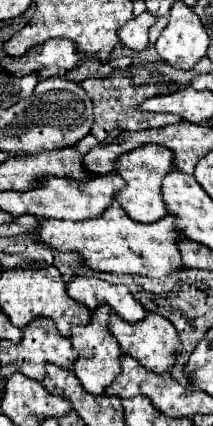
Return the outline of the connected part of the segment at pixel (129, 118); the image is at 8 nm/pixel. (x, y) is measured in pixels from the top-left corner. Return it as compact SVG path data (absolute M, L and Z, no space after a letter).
M115 71L115 75L109 79L85 79L83 89L85 89L85 93L89 93L89 99L93 101L95 121L91 127L91 135L95 135L95 139L99 143L103 143L115 127L119 127L123 131L141 131L141 129L153 129L153 127L159 129L159 127L181 121L181 117L171 115L171 113L143 113L143 111L139 111L139 105L147 97L153 97L157 91L161 91L161 83L147 83L141 87L135 87L131 83L131 79L125 75L125 71Z

